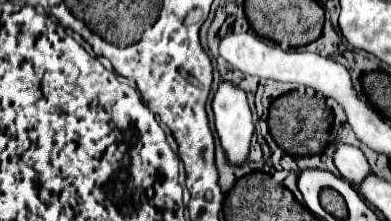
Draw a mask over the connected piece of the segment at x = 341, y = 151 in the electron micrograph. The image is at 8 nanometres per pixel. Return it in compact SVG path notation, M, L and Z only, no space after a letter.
M344 143L338 145L338 149L334 151L334 163L342 179L354 187L360 187L360 183L372 173L362 151L352 145L344 145Z

